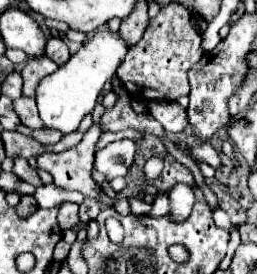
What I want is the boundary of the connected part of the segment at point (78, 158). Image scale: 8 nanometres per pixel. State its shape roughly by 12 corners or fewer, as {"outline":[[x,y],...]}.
{"outline":[[91,126],[62,153],[42,153],[36,169],[54,185],[104,203],[92,181],[92,157],[102,134]]}

